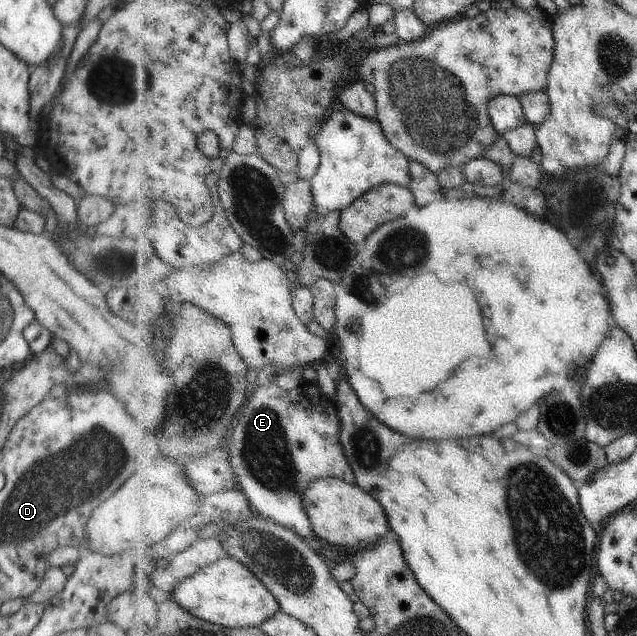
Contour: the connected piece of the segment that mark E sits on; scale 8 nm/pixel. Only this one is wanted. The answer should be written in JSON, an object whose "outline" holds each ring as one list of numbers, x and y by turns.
{"outline":[[276,379,272,380,271,385,257,387,252,391,251,398,248,400,246,405,243,407,242,411,239,413,239,418,233,428,232,434,230,434,230,439,228,446,231,448,229,450,230,459,233,463,233,467,237,469,238,481,241,484,241,489,249,496,253,507,255,507,256,512,265,518,273,518,276,522,281,525,286,525,289,529,295,530,302,538,313,539,317,532,313,529,313,523,311,523,311,515,307,511,307,505,305,505,305,493,311,489,313,481,322,479,323,477,337,477,345,479,351,483,358,483,357,474,355,469,351,465,351,460,347,457,347,452,343,441,341,441,341,417,339,417,339,408,337,400,327,396,323,393,323,389,319,386,319,383,310,383,306,381,301,387,293,389,289,393,285,392,285,389,277,382]]}

